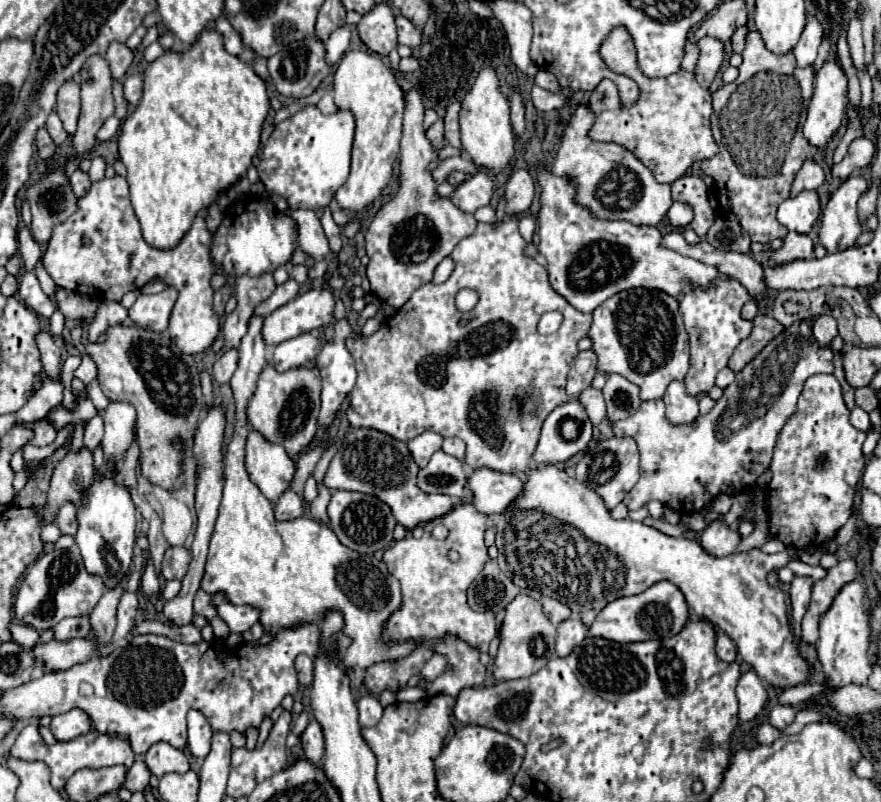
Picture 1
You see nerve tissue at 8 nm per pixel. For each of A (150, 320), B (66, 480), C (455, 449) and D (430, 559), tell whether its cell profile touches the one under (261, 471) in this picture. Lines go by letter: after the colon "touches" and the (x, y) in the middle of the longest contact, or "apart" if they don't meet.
A: apart
B: apart
C: apart
D: apart

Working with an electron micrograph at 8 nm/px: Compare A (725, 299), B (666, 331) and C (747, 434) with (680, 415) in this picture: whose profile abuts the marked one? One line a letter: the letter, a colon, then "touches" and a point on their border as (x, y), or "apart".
A: touches (686, 391)
B: touches (668, 384)
C: touches (670, 422)

